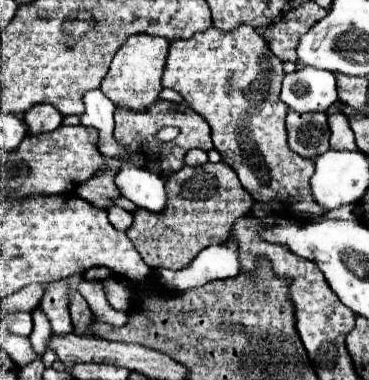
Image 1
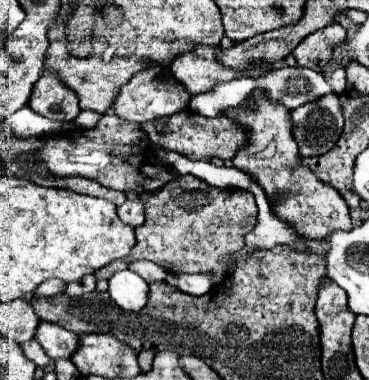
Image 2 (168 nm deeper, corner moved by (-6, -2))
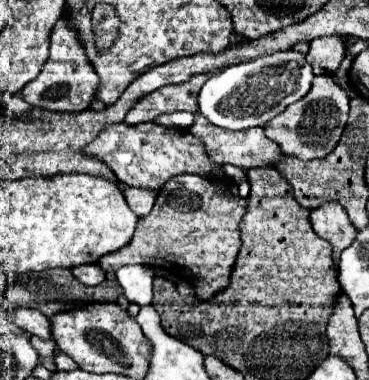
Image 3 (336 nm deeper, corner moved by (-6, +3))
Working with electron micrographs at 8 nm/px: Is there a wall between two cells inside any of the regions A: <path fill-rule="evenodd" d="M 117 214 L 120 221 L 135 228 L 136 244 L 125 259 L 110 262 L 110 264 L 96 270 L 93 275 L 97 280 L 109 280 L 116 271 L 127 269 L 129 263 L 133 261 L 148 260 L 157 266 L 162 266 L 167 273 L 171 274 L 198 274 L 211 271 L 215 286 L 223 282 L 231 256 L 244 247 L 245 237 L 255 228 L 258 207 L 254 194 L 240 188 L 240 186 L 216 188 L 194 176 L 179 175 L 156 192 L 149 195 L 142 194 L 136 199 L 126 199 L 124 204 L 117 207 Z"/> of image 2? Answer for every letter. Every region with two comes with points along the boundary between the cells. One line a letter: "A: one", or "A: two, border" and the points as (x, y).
A: two, border (147, 195), (144, 204), (145, 219), (135, 228)

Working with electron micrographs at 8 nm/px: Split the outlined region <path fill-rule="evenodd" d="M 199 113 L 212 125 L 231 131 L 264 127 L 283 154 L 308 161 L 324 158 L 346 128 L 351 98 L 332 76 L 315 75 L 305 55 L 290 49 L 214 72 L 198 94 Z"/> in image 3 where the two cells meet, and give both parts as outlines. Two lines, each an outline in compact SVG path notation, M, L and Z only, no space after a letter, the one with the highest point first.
M290 49L264 55L214 72L198 94L199 113L212 125L231 131L264 127L291 103L308 94L315 73L305 55Z
M330 74L315 75L308 94L291 103L283 113L273 117L264 126L264 131L269 140L278 144L285 155L298 157L304 161L327 157L336 148L346 128L350 101L346 89L335 83Z

